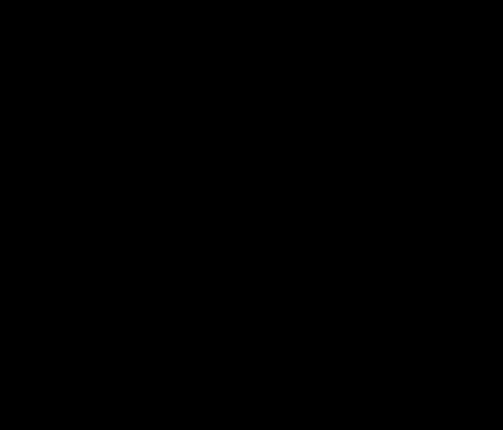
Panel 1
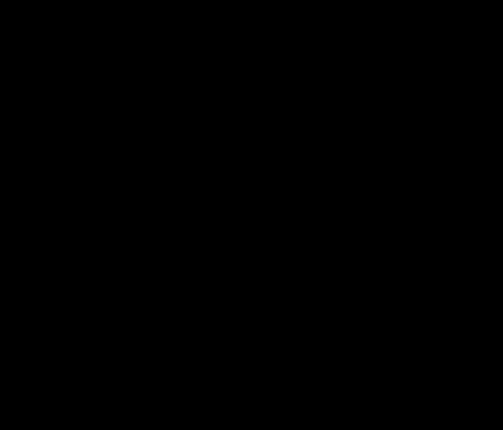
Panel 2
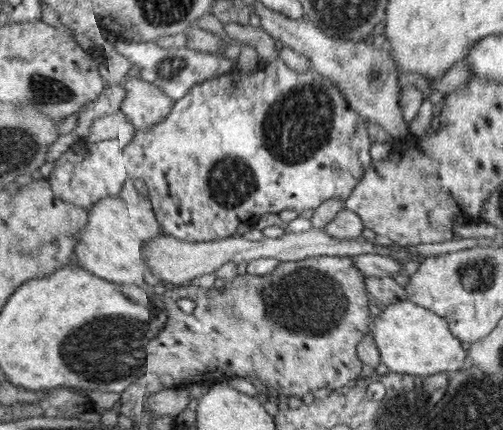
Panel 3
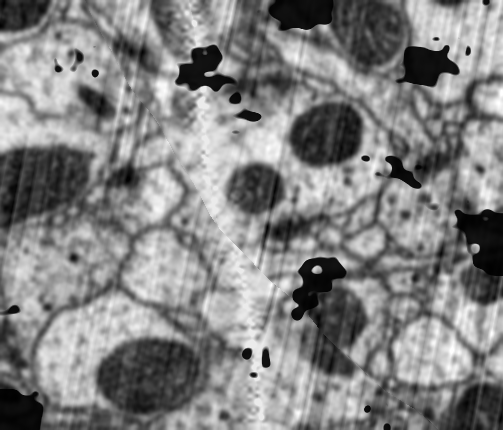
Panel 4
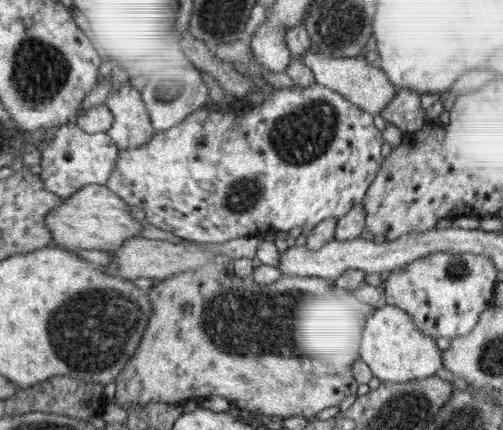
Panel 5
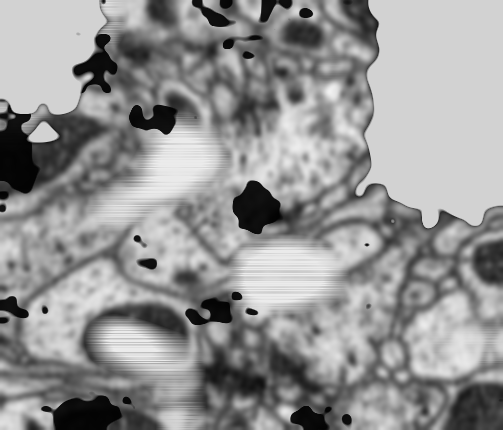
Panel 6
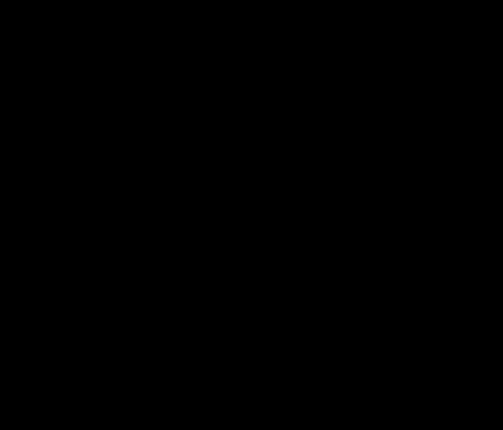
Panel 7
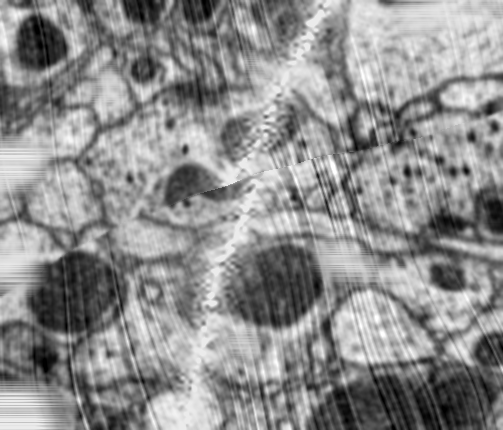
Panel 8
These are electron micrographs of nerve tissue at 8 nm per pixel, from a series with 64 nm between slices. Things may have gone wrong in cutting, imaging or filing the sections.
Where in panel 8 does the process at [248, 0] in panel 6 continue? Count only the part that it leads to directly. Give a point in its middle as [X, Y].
[243, 21]

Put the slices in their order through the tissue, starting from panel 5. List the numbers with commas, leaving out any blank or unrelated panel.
5, 8, 3, 4, 6

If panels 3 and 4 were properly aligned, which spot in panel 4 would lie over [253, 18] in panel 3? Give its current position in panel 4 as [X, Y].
[269, 42]

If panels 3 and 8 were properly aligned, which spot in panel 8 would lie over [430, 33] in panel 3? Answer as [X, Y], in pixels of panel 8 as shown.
[391, 70]

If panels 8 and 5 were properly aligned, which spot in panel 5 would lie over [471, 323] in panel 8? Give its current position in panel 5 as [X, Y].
[479, 320]

